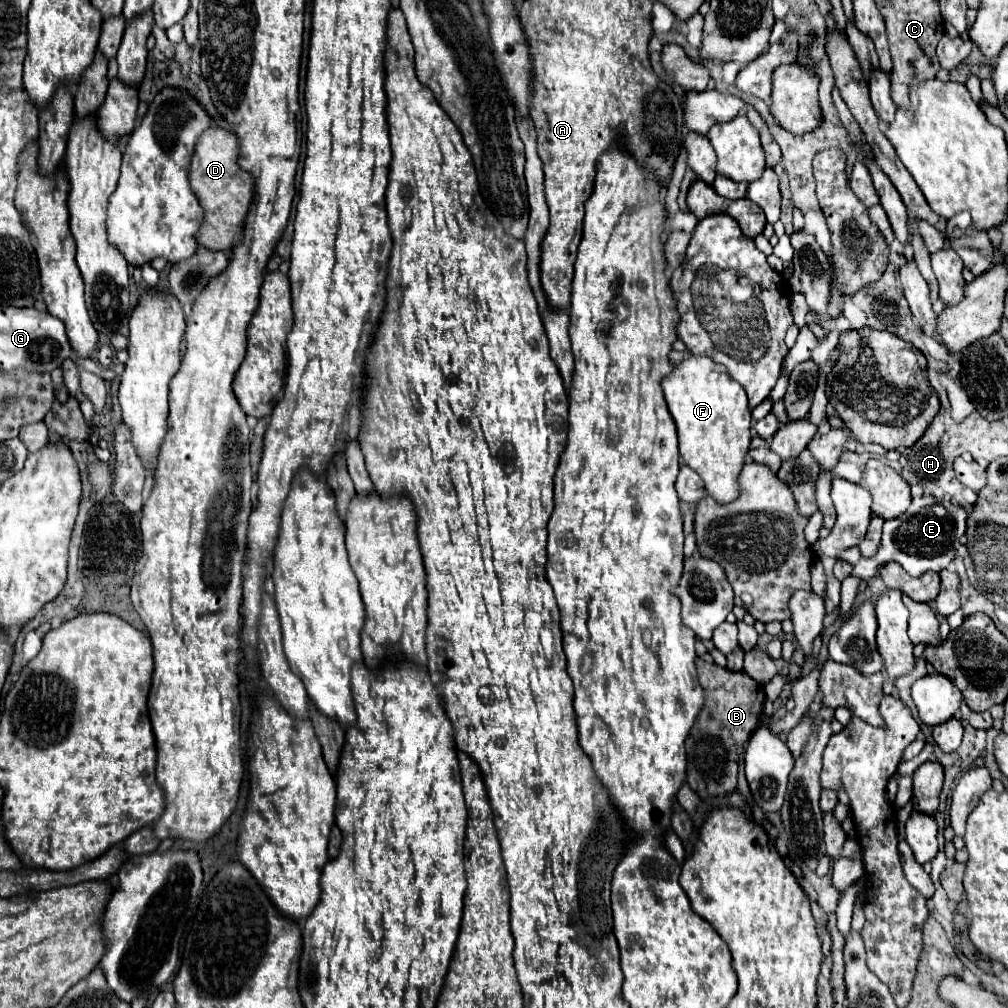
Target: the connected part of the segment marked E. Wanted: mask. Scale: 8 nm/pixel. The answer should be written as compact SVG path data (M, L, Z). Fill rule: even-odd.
M916 497L912 499L906 513L884 523L878 553L870 559L862 557L854 565L852 577L860 581L872 581L878 575L880 567L888 561L900 563L912 575L924 575L924 571L940 573L952 563L956 549L964 541L964 533L966 533L966 511L962 507L952 505L948 499L940 501L936 497Z

